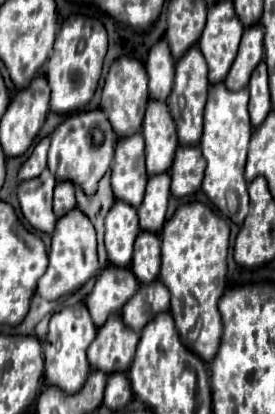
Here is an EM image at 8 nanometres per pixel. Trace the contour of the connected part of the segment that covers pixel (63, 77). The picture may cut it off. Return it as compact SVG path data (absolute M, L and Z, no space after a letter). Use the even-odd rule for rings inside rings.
M69 16L57 38L47 62L47 82L49 82L50 111L55 114L69 114L83 108L95 94L95 88L101 78L103 58L107 52L107 32L97 18L87 16Z

